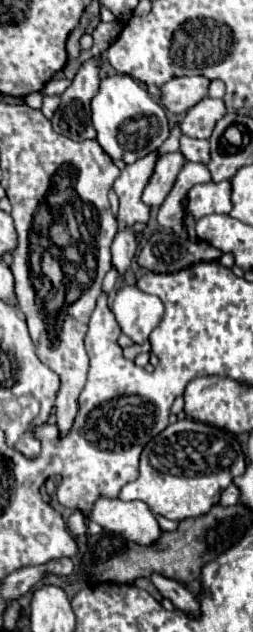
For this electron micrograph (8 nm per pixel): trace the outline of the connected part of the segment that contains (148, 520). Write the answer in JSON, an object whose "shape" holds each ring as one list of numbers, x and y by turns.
{"shape":[[100,497,92,509,92,519,102,529,118,533,138,545,154,545,154,537,162,533,154,513,142,501]]}

